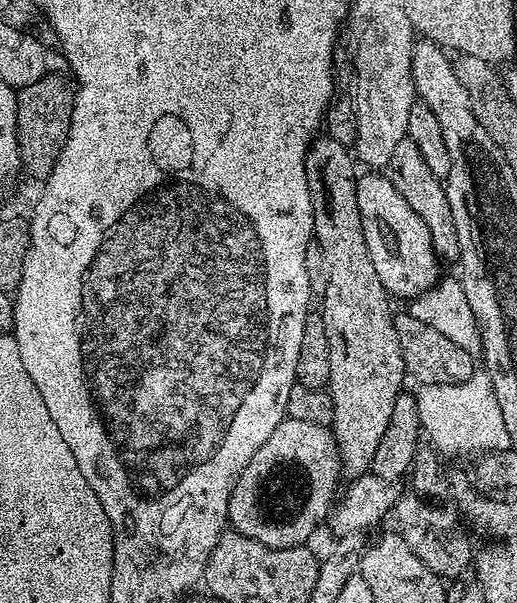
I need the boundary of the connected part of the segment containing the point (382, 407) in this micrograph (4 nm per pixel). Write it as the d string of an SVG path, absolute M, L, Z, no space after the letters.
M328 137L314 139L305 158L307 185L311 189L313 202L313 239L323 249L327 265L331 265L327 293L320 300L319 307L319 314L327 329L327 345L331 345L331 377L327 388L333 402L331 430L341 454L341 470L349 477L361 476L370 470L375 449L379 449L379 441L391 421L391 409L395 409L395 401L404 388L401 386L407 380L403 349L399 349L399 333L393 323L395 311L389 308L391 296L375 273L363 233L357 196L359 170L356 166L358 164L350 148Z

